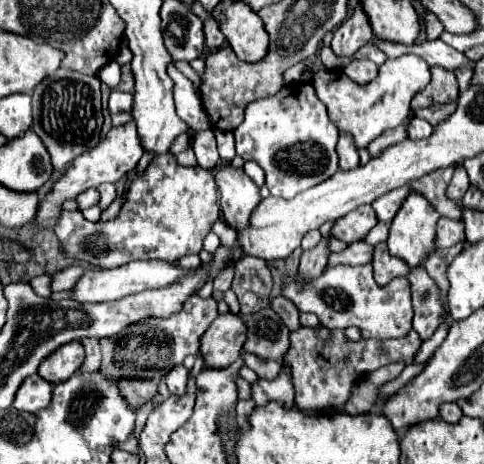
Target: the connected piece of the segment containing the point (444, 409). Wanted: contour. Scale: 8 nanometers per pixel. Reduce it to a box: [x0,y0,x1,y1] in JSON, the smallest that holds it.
[440,404,462,422]

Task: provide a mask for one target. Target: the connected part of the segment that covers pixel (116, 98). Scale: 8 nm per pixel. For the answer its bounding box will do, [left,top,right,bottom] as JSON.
[108,90,134,114]

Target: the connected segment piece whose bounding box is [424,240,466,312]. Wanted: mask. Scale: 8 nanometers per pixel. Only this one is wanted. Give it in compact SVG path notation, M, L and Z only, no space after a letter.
M466 240L458 242L458 246L450 246L450 248L446 248L446 250L438 250L438 252L434 252L434 254L426 260L426 264L424 264L428 276L430 276L430 278L438 284L438 288L440 288L440 302L442 302L442 306L444 306L446 312L448 312L448 300L446 300L448 276L446 276L446 268L448 268L450 262L464 250L464 246L466 246Z

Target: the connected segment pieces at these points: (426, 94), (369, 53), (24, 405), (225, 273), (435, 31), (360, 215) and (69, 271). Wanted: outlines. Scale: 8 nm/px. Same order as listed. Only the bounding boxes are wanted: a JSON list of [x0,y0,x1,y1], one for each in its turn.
[[412,66,458,108],[354,44,388,64],[14,374,52,412],[213,262,235,292],[425,12,444,41],[332,206,376,244],[52,265,84,292]]

